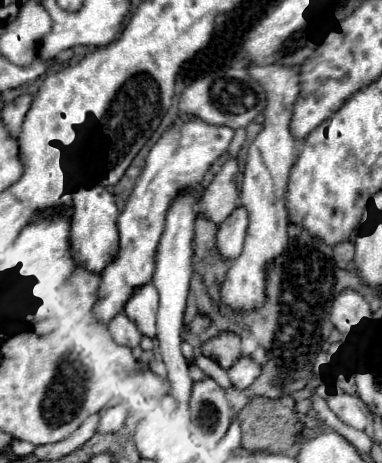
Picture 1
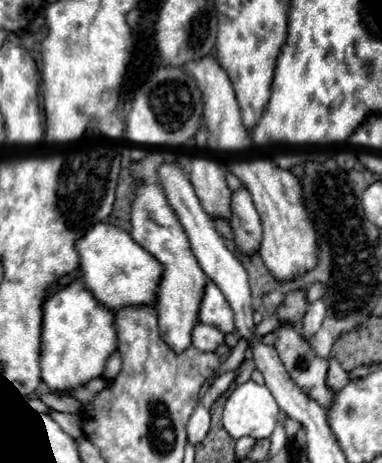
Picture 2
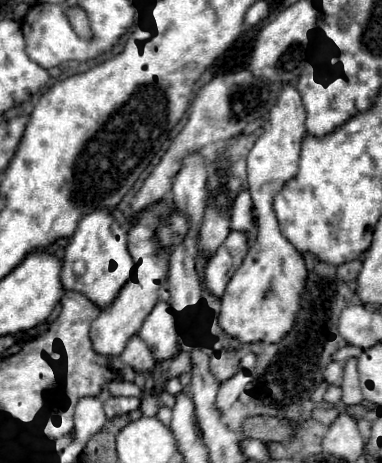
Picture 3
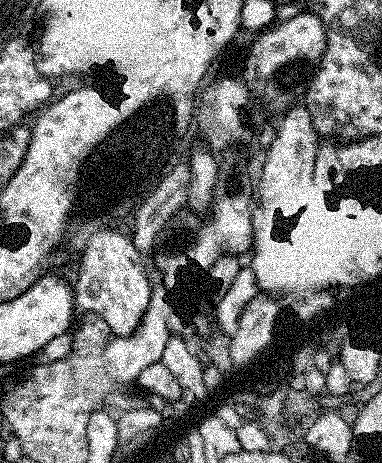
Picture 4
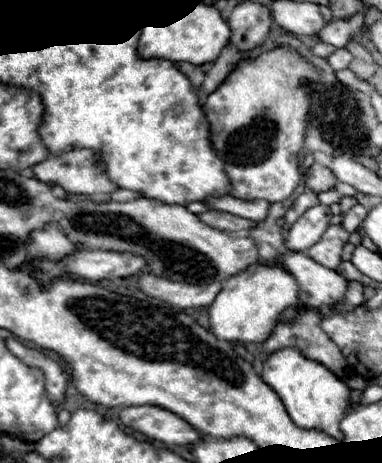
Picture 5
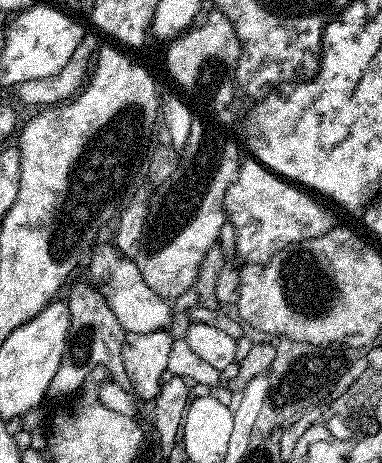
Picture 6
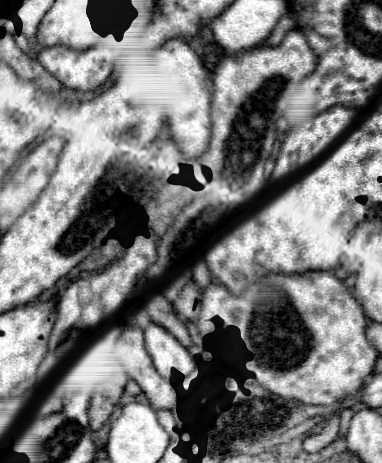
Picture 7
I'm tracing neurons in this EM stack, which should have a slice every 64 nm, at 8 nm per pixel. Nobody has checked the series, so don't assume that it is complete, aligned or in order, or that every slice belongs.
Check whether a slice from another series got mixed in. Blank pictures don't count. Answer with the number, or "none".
none

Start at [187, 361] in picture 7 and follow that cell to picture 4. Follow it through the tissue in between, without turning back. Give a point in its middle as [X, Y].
[186, 367]

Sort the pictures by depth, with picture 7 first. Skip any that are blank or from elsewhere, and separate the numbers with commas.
7, 6, 5, 4, 3, 2, 1

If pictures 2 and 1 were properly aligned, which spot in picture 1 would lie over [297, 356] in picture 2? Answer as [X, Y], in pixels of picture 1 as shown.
[208, 408]

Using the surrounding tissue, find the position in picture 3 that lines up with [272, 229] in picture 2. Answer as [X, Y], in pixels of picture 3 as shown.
[252, 277]

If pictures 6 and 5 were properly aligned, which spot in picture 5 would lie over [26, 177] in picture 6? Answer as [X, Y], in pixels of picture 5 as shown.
[157, 397]

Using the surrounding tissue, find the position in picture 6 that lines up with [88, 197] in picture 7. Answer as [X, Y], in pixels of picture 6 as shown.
[66, 193]

